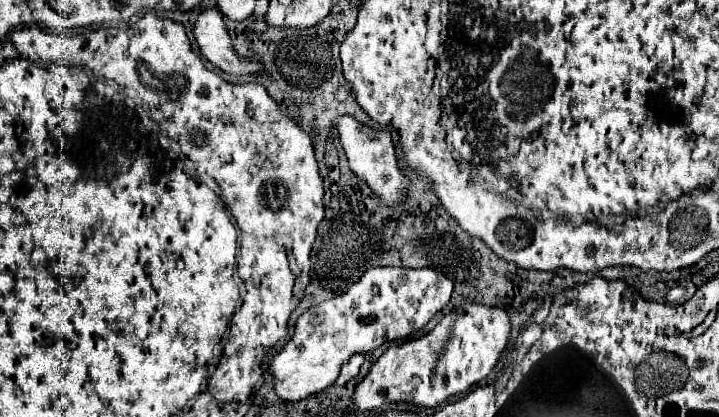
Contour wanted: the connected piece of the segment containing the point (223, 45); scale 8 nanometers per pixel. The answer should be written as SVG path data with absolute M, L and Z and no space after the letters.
M217 7L203 9L193 25L193 35L201 53L219 69L231 75L255 75L263 67L257 61L239 59L233 51L229 33L223 23L223 15Z

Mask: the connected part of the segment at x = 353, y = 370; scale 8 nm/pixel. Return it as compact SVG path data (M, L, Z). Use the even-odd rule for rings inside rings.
M357 353L357 355L353 355L353 359L345 361L345 365L341 365L341 373L339 373L339 377L337 377L335 385L345 385L349 379L353 379L353 377L359 373L361 363L363 363L361 353Z

